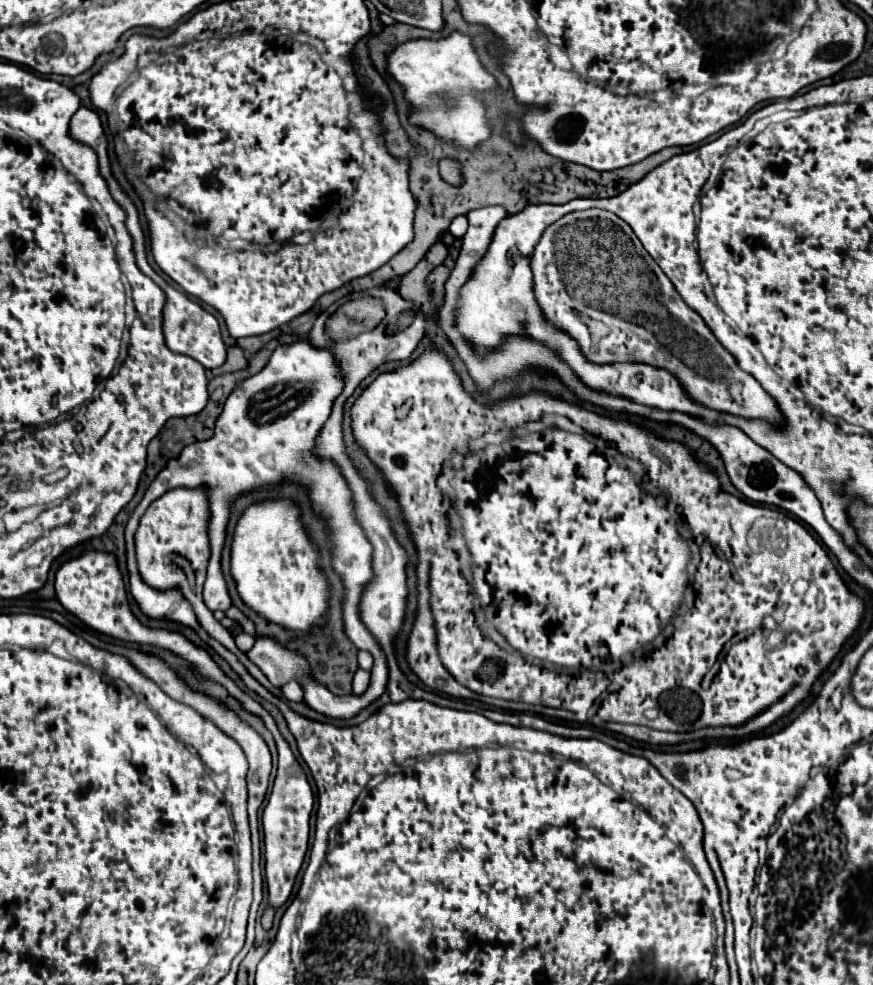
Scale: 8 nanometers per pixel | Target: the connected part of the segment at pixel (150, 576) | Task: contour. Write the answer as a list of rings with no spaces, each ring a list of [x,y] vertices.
[[[176,488],[164,494],[160,500],[154,500],[146,514],[140,520],[140,526],[134,536],[136,544],[136,562],[138,572],[142,580],[152,586],[154,590],[170,590],[178,588],[184,598],[194,606],[196,618],[200,626],[208,632],[210,638],[218,640],[222,646],[226,646],[232,654],[238,654],[240,650],[234,644],[234,638],[228,634],[226,628],[220,626],[220,622],[212,616],[212,612],[206,608],[202,600],[202,586],[206,580],[206,566],[210,558],[210,546],[208,546],[208,492],[206,490],[186,490]]]

